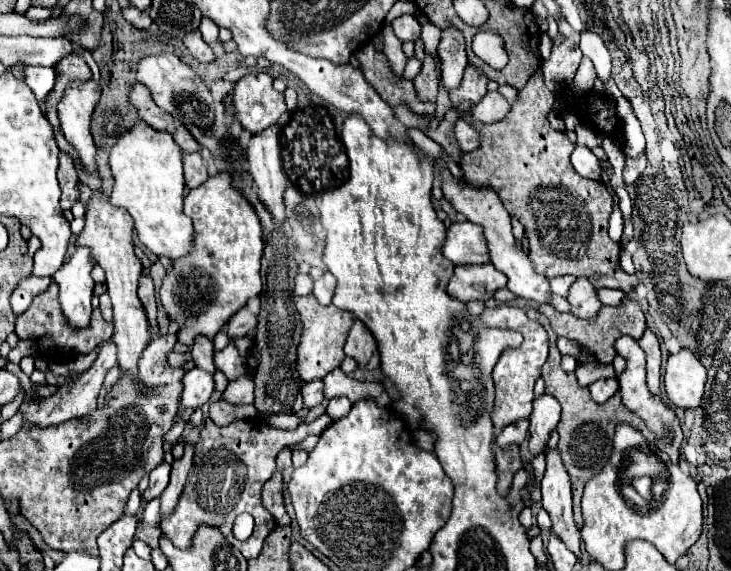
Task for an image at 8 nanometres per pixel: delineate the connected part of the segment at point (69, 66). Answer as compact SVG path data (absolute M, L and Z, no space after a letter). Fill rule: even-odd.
M69 56L67 60L61 60L61 64L57 64L57 84L51 90L51 94L45 98L45 106L57 108L69 82L73 82L73 80L85 82L89 78L91 78L91 70L81 56Z

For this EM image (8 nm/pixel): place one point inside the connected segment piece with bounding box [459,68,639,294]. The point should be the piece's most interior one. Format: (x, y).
(522, 158)

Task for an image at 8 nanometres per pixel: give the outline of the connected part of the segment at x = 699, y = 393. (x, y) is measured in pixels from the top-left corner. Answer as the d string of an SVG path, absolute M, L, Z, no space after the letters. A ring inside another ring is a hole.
M681 350L679 354L671 354L665 366L665 392L667 398L673 402L673 406L689 410L689 408L697 408L701 404L703 398L703 388L705 388L705 380L707 380L707 370L703 368L703 364L695 358L693 352L689 350Z

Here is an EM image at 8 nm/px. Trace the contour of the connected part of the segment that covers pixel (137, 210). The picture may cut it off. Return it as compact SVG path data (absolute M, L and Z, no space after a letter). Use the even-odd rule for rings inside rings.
M137 122L125 132L111 150L111 172L115 178L111 200L129 210L135 222L137 236L153 254L169 260L189 256L193 250L193 224L183 214L185 178L181 164L181 150L167 132L159 132L145 122Z

